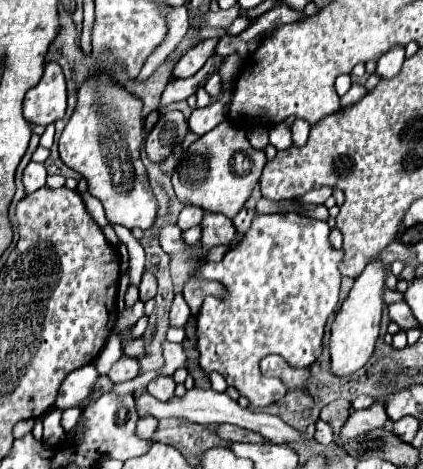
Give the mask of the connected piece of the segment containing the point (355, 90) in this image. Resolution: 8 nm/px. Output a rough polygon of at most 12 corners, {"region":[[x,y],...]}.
{"region":[[353,85],[341,97],[341,107],[355,105],[367,93],[365,85]]}

